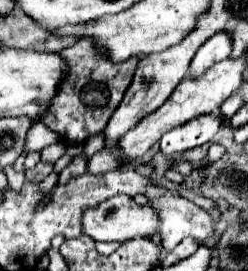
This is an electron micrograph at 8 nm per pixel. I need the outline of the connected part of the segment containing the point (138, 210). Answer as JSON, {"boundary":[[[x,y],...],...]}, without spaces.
{"boundary":[[[117,195],[103,201],[99,207],[85,211],[83,215],[83,233],[95,241],[117,241],[125,243],[137,237],[157,237],[159,235],[159,213],[151,203],[137,205],[127,195]]]}

